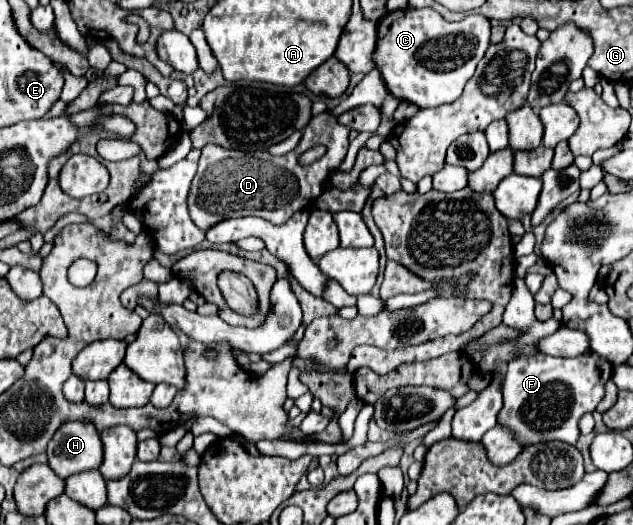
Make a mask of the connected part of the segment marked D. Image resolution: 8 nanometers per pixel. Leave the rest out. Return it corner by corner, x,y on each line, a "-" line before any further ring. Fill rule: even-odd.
321,113
315,115
313,121
305,127
299,145
281,157
275,157
269,151
241,153
219,145
205,145
187,199
193,223
201,231
207,231
209,227
231,217
261,217
275,225
285,223
293,213
311,207
315,199
323,193
325,179
333,169
337,169
343,163
347,155
347,137
347,127
339,125
333,115
-
317,145
323,145
327,153
311,165
301,165
299,157
307,149
313,149

